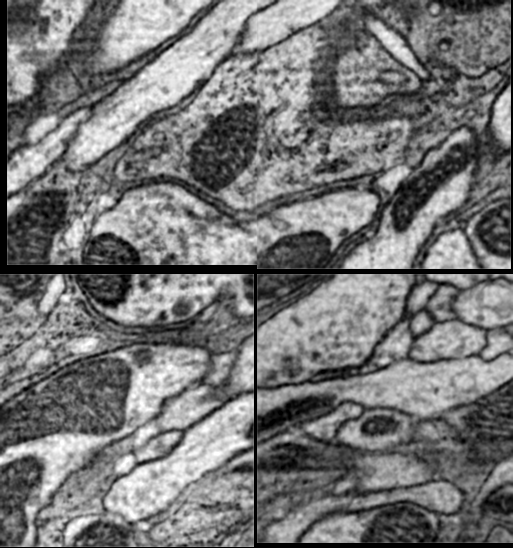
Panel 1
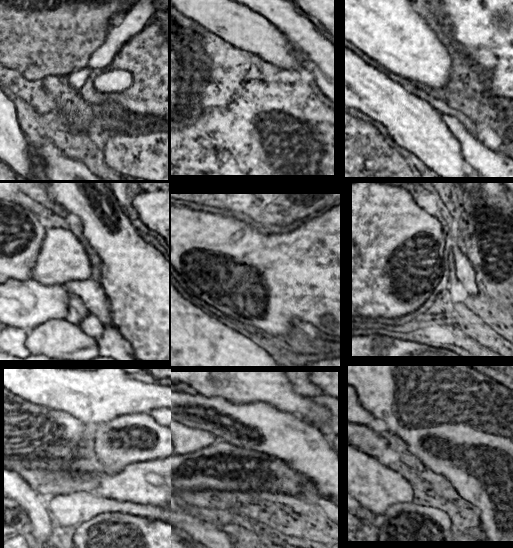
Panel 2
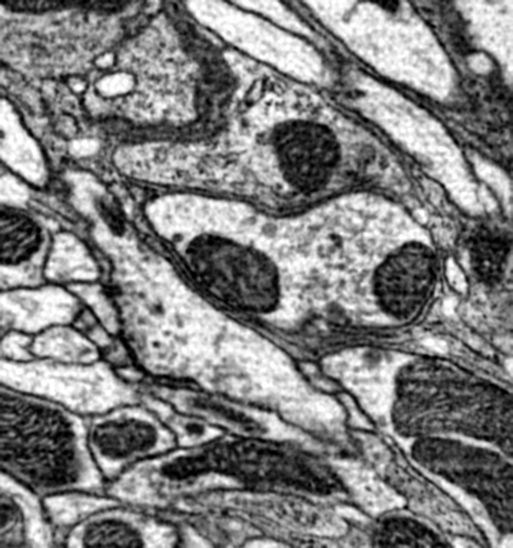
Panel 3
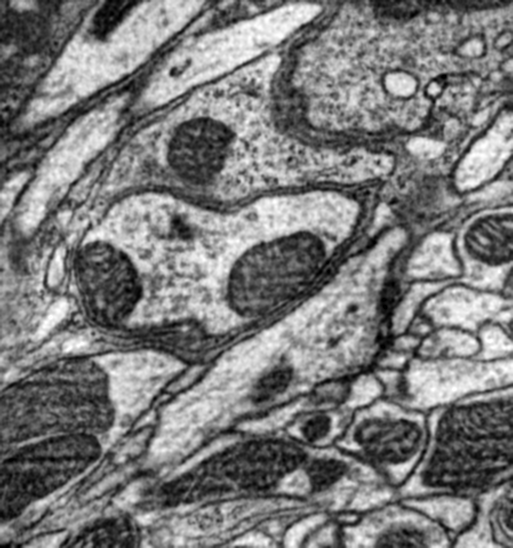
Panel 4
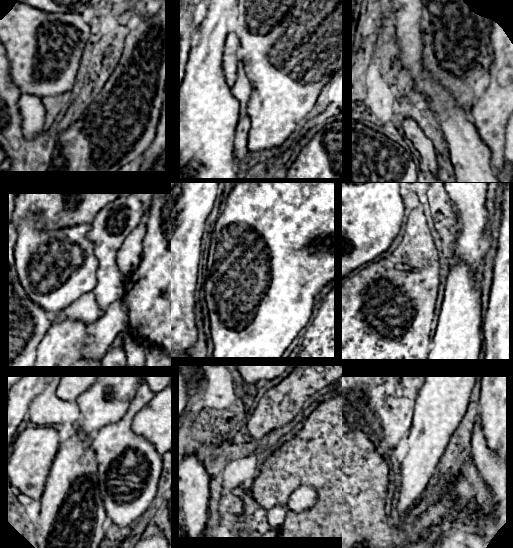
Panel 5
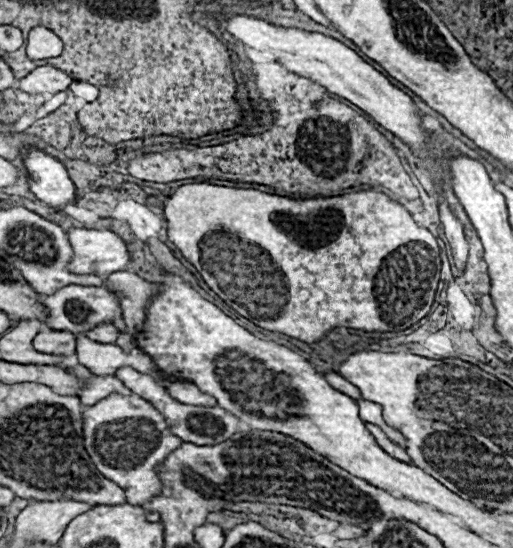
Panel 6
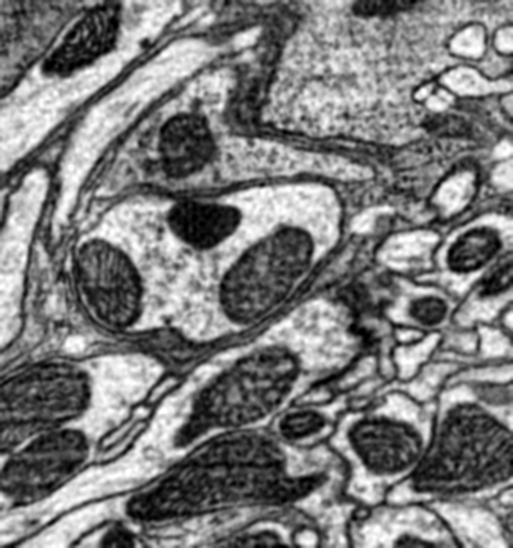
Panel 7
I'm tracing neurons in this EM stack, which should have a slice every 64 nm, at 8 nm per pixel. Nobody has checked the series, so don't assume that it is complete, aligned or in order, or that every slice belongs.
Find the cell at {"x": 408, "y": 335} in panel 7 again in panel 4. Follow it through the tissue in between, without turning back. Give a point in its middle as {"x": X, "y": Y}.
{"x": 421, "y": 326}

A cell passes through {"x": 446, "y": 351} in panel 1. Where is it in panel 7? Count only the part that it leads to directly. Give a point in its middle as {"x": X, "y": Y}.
{"x": 465, "y": 343}

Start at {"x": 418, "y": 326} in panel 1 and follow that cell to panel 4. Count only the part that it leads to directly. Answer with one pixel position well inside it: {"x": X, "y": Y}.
{"x": 408, "y": 342}

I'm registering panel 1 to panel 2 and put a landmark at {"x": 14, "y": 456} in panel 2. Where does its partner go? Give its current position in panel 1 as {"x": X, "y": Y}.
{"x": 502, "y": 447}

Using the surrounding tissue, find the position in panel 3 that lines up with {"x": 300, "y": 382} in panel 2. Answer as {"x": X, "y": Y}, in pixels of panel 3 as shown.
{"x": 304, "y": 376}

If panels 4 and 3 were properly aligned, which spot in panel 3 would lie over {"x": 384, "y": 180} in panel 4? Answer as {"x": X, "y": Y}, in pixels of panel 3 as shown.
{"x": 128, "y": 180}

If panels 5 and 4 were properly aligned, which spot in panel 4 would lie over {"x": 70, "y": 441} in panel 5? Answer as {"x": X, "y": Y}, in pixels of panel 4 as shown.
{"x": 503, "y": 306}

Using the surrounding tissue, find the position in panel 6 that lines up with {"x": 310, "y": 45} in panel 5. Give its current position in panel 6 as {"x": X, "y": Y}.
{"x": 448, "y": 396}

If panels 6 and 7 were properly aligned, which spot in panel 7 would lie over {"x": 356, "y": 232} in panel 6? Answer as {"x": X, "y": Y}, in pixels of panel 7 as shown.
{"x": 156, "y": 232}

